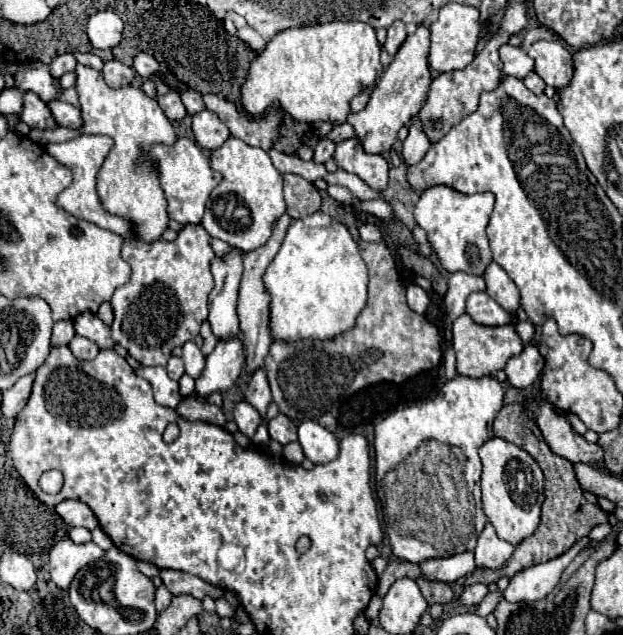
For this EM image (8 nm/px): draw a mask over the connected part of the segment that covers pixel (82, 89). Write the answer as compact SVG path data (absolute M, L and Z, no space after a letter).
M77 63L75 67L75 89L77 89L79 103L81 103L83 125L79 129L69 129L63 126L46 130L32 129L29 138L36 143L46 145L67 141L77 137L79 133L111 137L115 145L97 173L97 193L99 193L101 205L109 215L123 217L129 223L131 231L141 241L153 243L161 239L163 231L169 227L165 195L159 187L155 167L151 163L135 167L135 161L139 159L141 147L147 147L151 143L173 143L177 139L171 121L165 117L165 113L157 105L157 99L149 99L141 91L141 87L129 85L121 89L111 89L99 71L81 63Z

